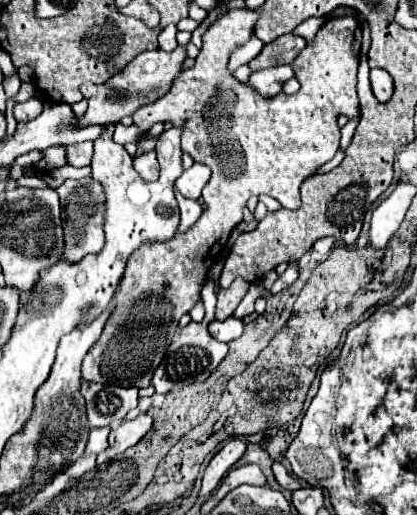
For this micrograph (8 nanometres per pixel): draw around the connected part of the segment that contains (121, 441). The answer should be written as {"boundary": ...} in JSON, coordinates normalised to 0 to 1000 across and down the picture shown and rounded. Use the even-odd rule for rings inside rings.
{"boundary":[[[333,804],[314,819],[290,819],[281,831],[261,843],[261,870],[233,885],[233,905],[247,905],[252,897],[266,897],[271,889],[290,885],[305,870],[324,866],[362,831],[362,808]]]}

